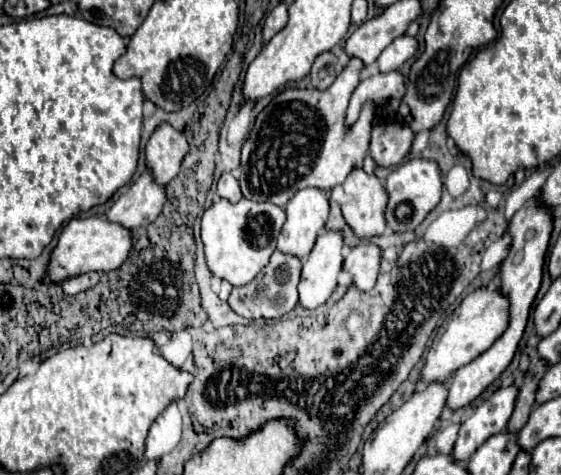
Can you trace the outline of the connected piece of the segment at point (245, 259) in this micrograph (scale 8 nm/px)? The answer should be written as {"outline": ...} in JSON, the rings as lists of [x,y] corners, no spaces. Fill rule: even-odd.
{"outline":[[[218,199],[204,211],[202,217],[202,241],[208,267],[216,277],[226,279],[232,285],[250,283],[260,273],[260,269],[268,265],[284,221],[286,211],[274,203],[250,199],[230,203],[228,199]]]}

